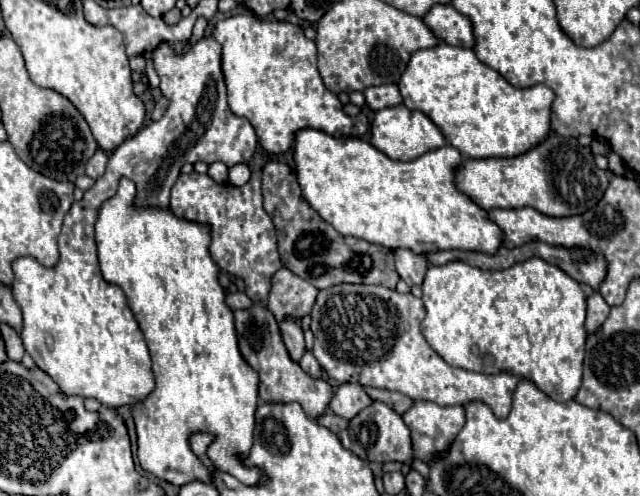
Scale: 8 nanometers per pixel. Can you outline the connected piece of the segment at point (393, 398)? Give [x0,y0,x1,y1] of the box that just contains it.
[363,387,413,415]

